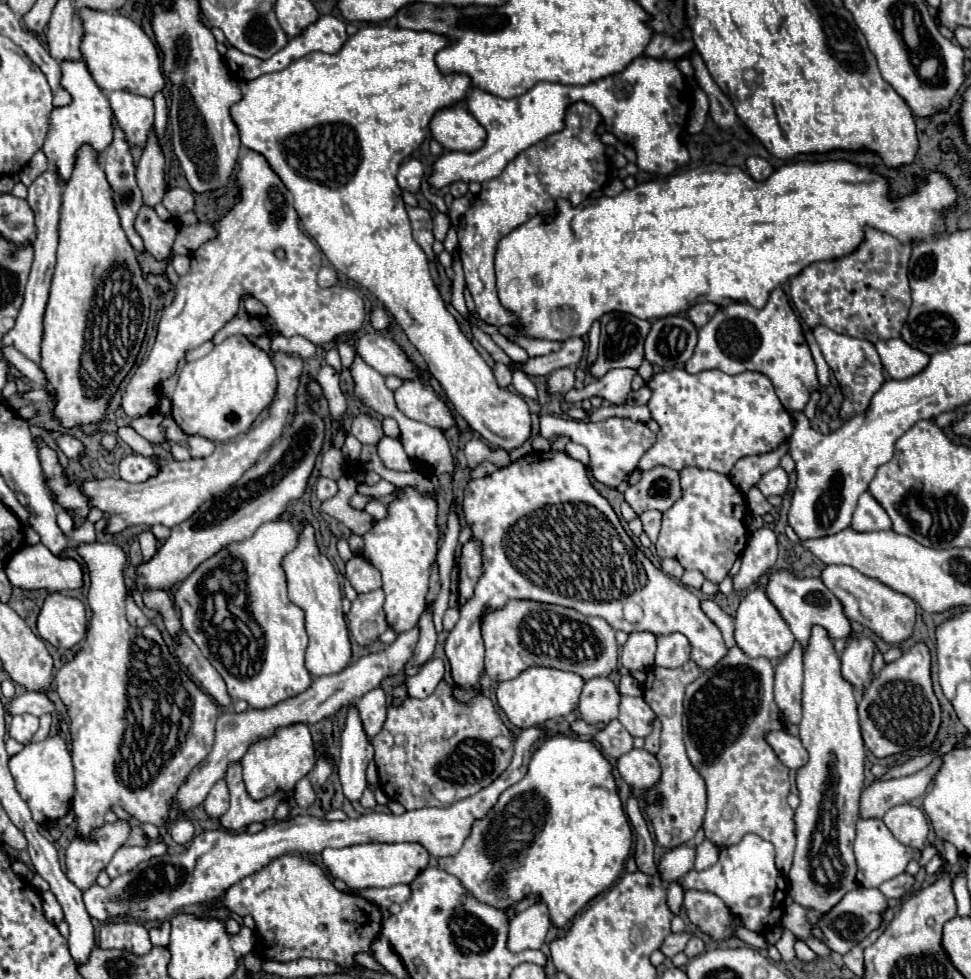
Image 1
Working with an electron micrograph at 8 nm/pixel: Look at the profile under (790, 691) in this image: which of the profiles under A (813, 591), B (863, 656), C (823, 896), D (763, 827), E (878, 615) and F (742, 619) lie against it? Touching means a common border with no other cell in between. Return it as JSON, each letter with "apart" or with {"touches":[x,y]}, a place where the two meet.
{"A":{"touches":[800,645]},"B":"apart","C":{"touches":[802,689]},"D":{"touches":[774,696]},"E":"apart","F":{"touches":[787,652]}}

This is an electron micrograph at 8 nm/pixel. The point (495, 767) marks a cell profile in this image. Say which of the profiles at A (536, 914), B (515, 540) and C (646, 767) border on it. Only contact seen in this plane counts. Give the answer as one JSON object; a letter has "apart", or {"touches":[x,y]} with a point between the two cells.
{"A":"apart","B":{"touches":[463,700]},"C":"apart"}

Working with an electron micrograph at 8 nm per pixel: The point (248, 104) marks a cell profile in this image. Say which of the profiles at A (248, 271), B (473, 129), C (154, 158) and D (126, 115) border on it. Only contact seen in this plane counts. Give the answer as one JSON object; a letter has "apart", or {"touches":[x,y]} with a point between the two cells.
{"A":{"touches":[292,198]},"B":{"touches":[436,111]},"C":"apart","D":"apart"}

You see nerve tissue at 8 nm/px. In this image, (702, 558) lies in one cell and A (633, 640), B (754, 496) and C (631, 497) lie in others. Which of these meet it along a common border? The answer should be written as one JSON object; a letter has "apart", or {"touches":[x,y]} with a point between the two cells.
{"A":"apart","B":{"touches":[746,503]},"C":{"touches":[680,493]}}

